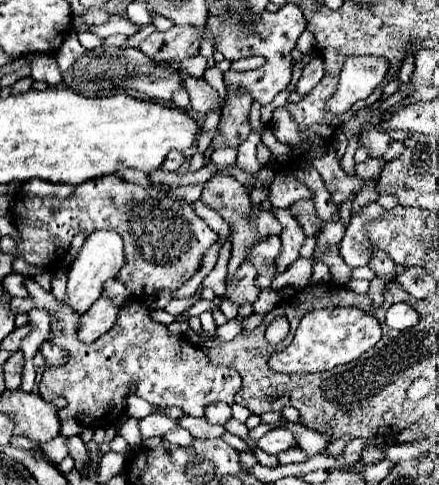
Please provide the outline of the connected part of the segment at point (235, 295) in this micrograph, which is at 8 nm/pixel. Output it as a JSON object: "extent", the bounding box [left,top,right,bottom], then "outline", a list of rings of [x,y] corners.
{"extent":[227,260,259,306],"outline":[[[245,260],[245,262],[239,266],[237,274],[233,276],[233,280],[231,280],[229,288],[227,288],[227,296],[229,296],[237,306],[241,306],[241,304],[245,304],[245,302],[255,302],[255,300],[257,300],[259,290],[257,290],[257,286],[255,286],[255,276],[257,276],[255,266],[253,266],[249,260]]]}

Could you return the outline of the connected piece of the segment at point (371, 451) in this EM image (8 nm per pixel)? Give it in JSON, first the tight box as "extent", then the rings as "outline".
{"extent":[363,444,383,464],"outline":[[[367,444],[365,450],[363,450],[363,462],[365,464],[373,464],[373,462],[379,462],[379,460],[383,460],[383,452],[377,446]]]}

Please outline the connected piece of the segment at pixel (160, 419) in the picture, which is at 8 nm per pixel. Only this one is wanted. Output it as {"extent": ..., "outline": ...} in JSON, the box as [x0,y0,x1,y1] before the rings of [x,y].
{"extent":[139,412,179,438],"outline":[[[155,412],[155,414],[149,414],[147,418],[139,420],[139,428],[141,428],[143,438],[149,438],[149,436],[165,436],[167,432],[173,432],[175,428],[179,428],[179,424],[177,424],[177,420],[169,418],[167,414]]]}

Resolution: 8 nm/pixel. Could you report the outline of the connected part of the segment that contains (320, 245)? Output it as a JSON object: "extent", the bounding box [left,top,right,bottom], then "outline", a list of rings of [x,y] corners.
{"extent":[316,218,345,254],"outline":[[[341,218],[339,221],[323,222],[321,231],[317,237],[316,250],[320,254],[326,248],[339,244],[345,234],[345,225]]]}

